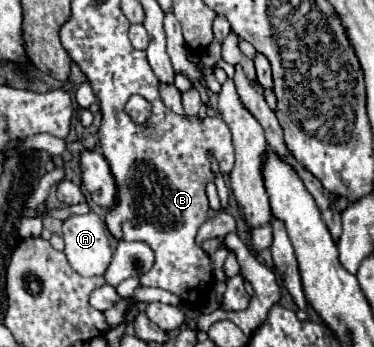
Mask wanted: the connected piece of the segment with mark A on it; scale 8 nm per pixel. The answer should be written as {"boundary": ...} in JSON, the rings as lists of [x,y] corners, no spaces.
{"boundary":[[[95,214],[69,216],[63,222],[65,256],[71,268],[81,276],[105,276],[113,248],[109,244],[109,232],[105,222]]]}

